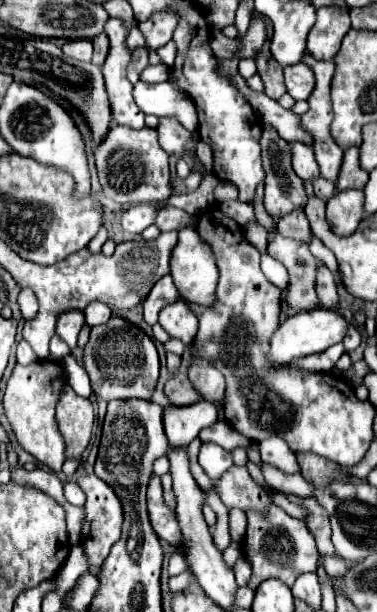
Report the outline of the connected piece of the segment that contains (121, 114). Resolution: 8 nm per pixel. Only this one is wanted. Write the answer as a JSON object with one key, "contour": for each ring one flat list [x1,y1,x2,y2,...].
{"contour":[[109,18,105,24,105,34,109,36,111,46,109,56,103,64,103,76,111,100,113,120,129,128,143,128,145,114,137,108,133,100,133,84,127,80,127,66,133,56,133,50,125,44,129,30,125,28,123,20]]}

